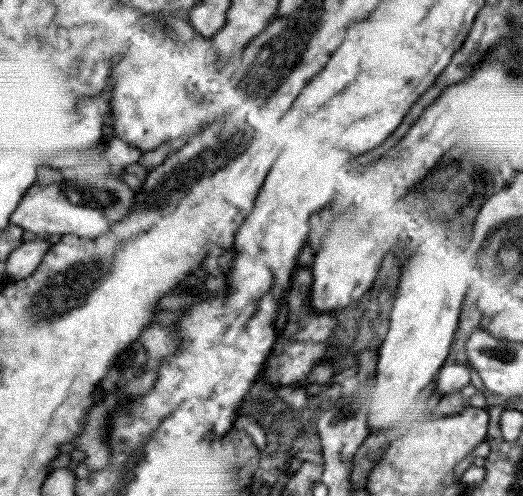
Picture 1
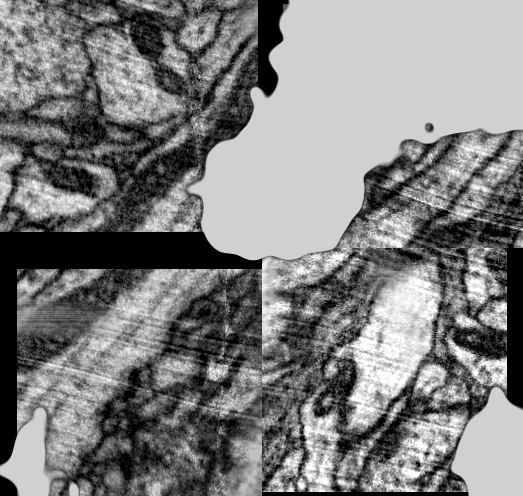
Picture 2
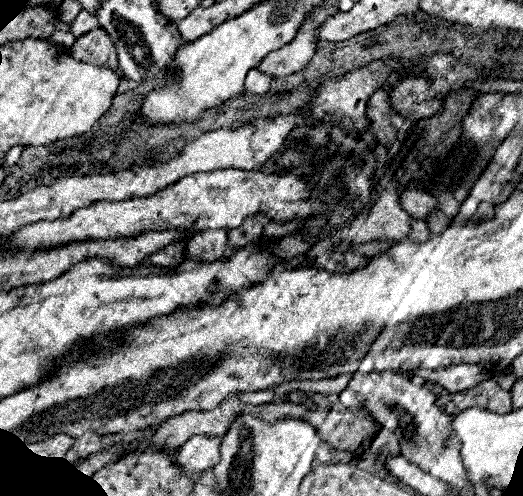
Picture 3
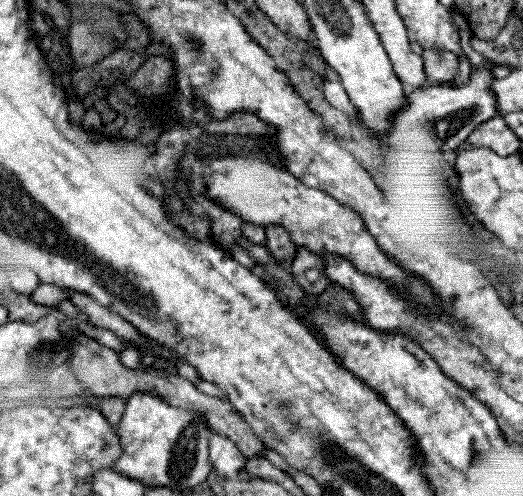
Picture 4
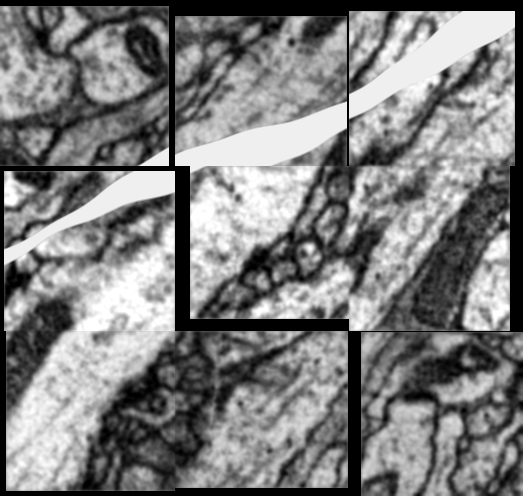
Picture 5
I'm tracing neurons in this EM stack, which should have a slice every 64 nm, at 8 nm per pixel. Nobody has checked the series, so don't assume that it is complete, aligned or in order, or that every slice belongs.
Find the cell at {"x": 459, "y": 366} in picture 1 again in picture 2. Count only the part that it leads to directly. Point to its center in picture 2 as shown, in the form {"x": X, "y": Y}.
{"x": 435, "y": 374}

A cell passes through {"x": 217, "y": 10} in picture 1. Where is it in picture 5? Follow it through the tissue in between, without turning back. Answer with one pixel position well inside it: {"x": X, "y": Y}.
{"x": 191, "y": 56}

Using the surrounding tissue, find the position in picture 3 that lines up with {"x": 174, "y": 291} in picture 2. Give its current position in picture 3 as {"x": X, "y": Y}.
{"x": 353, "y": 297}

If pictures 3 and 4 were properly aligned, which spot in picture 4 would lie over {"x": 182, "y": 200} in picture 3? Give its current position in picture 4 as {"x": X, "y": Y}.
{"x": 353, "y": 238}

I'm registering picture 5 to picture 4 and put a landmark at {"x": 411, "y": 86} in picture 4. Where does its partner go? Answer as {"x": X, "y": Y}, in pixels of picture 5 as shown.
{"x": 452, "y": 404}

